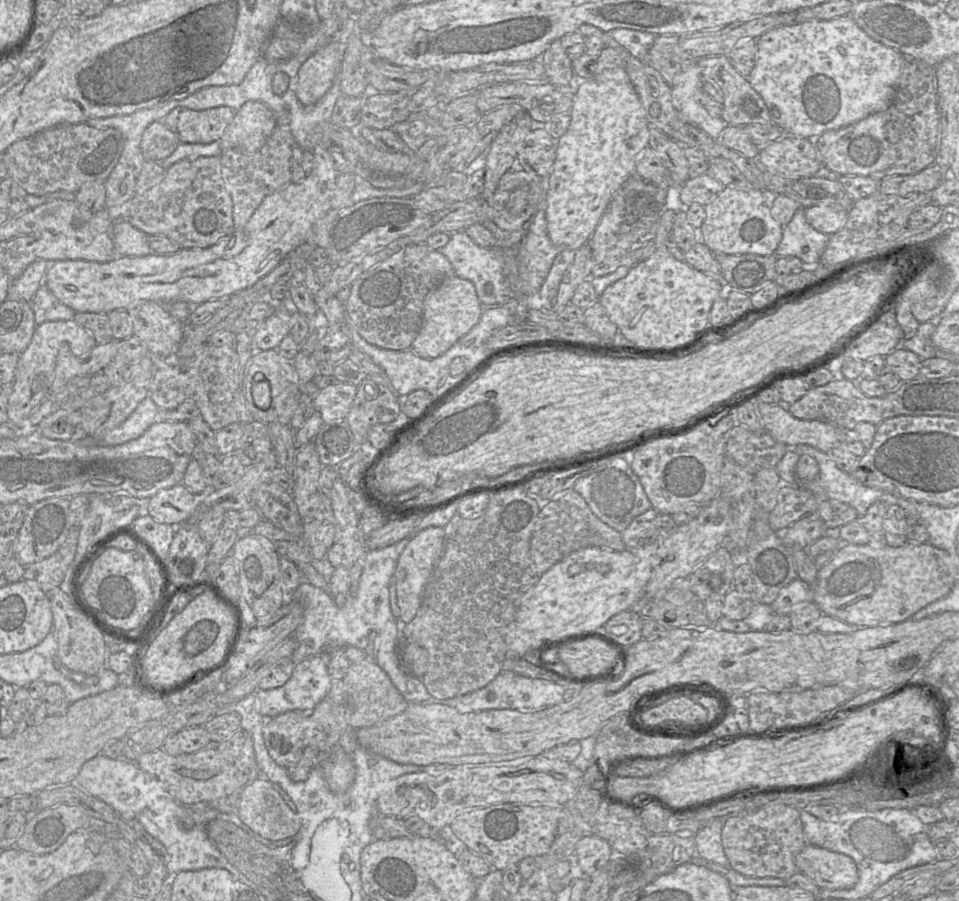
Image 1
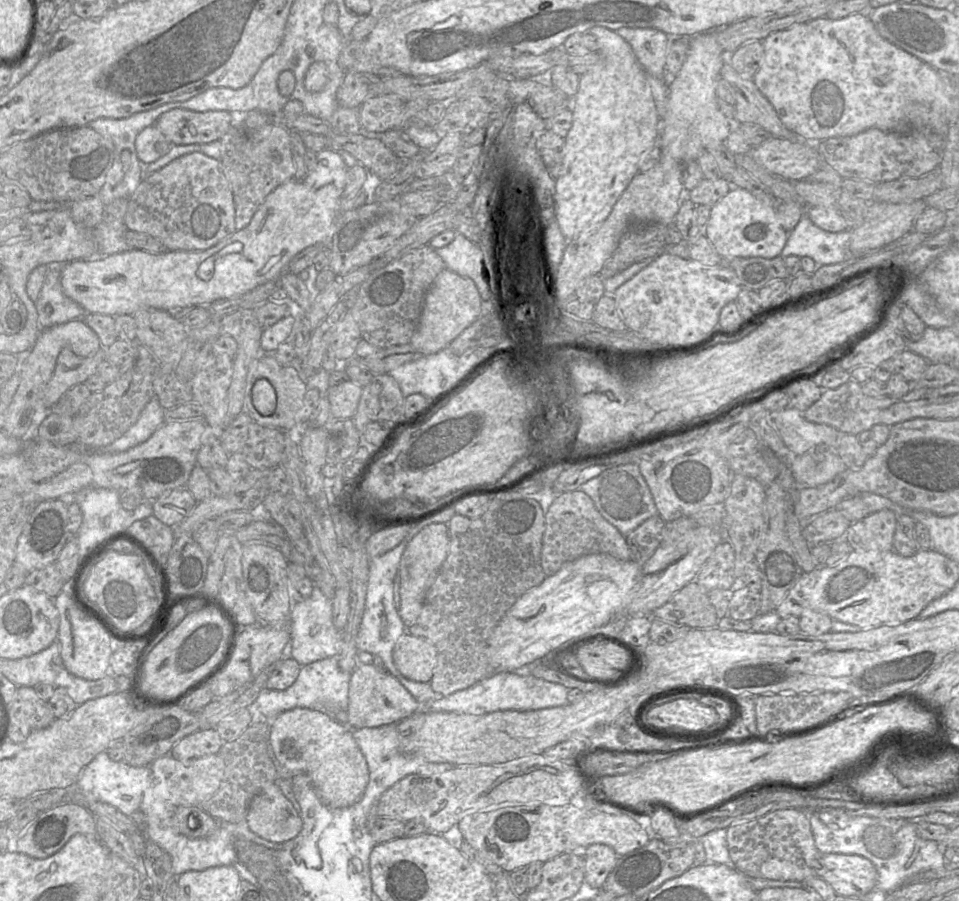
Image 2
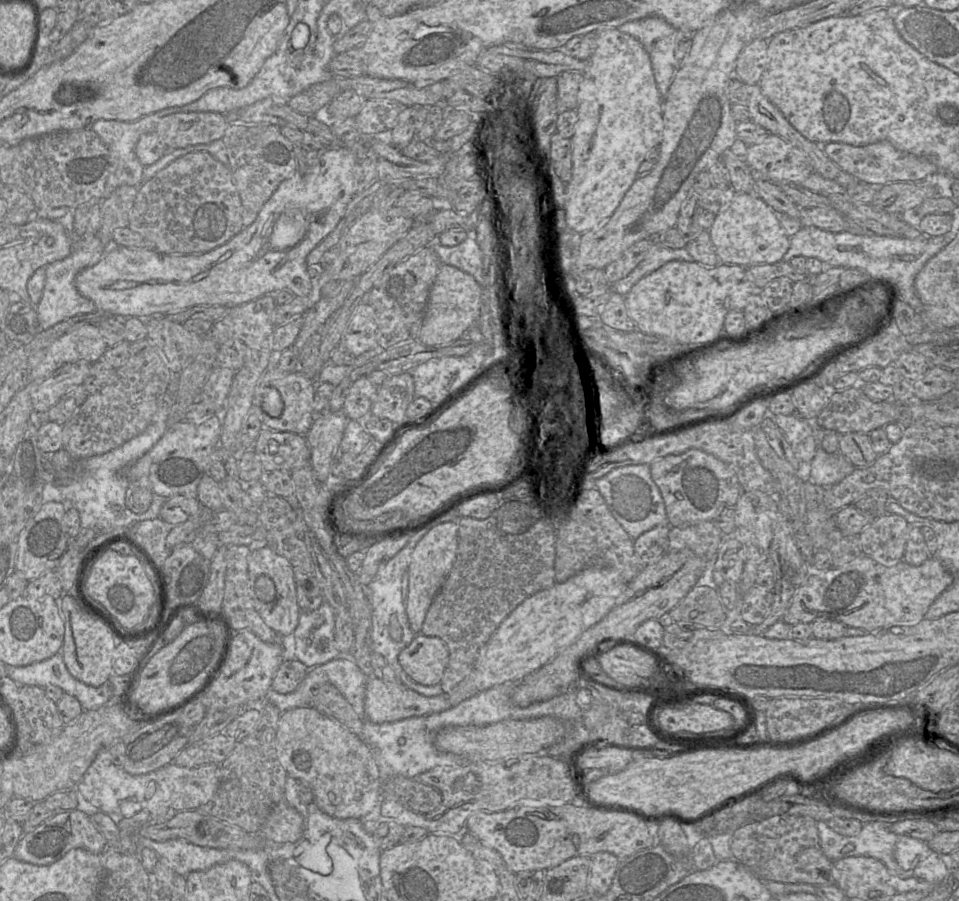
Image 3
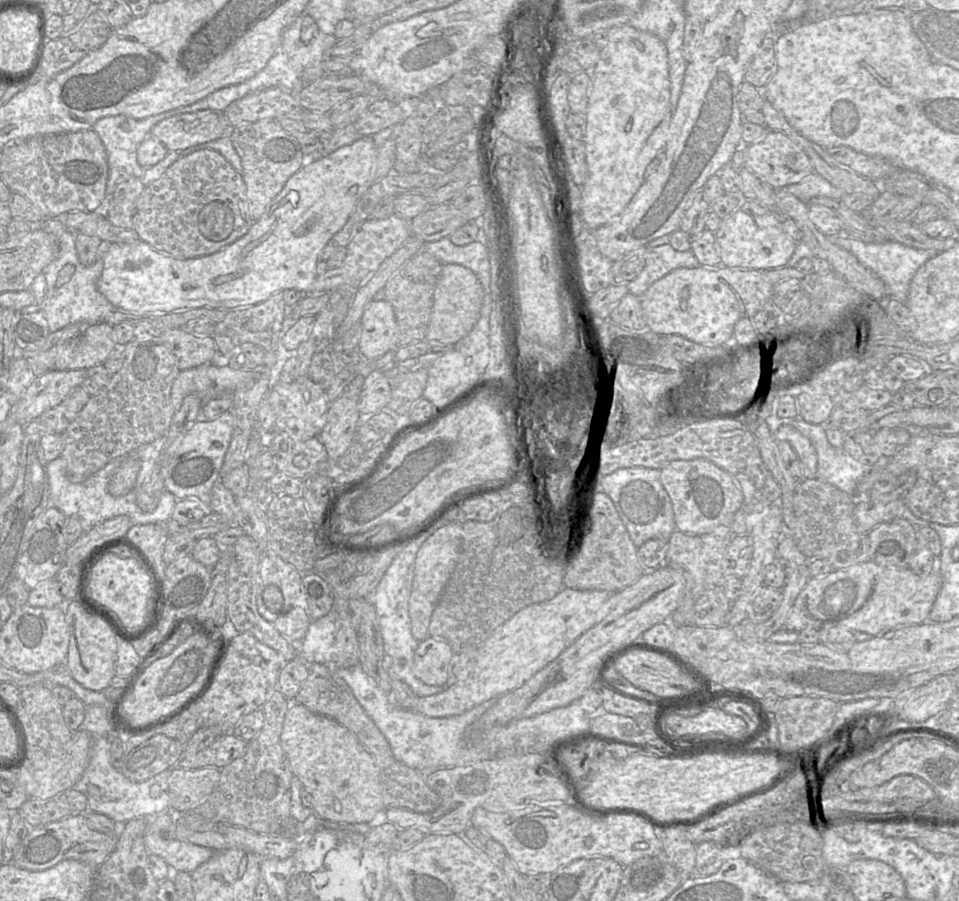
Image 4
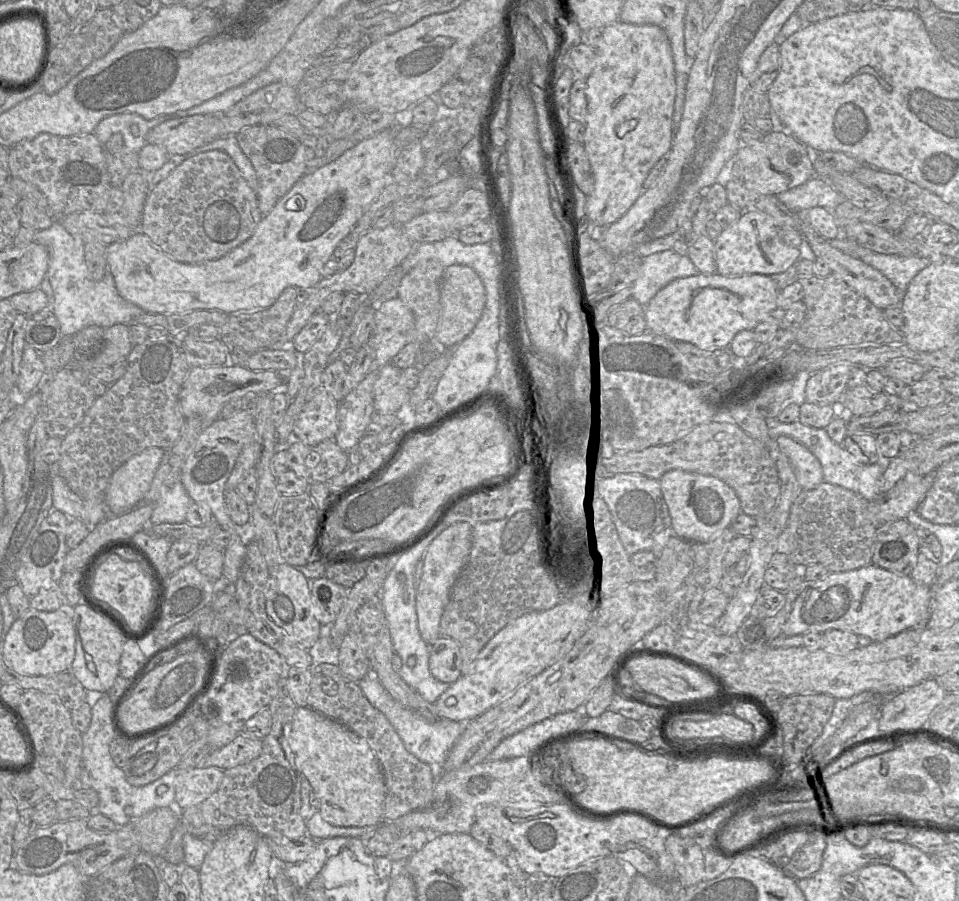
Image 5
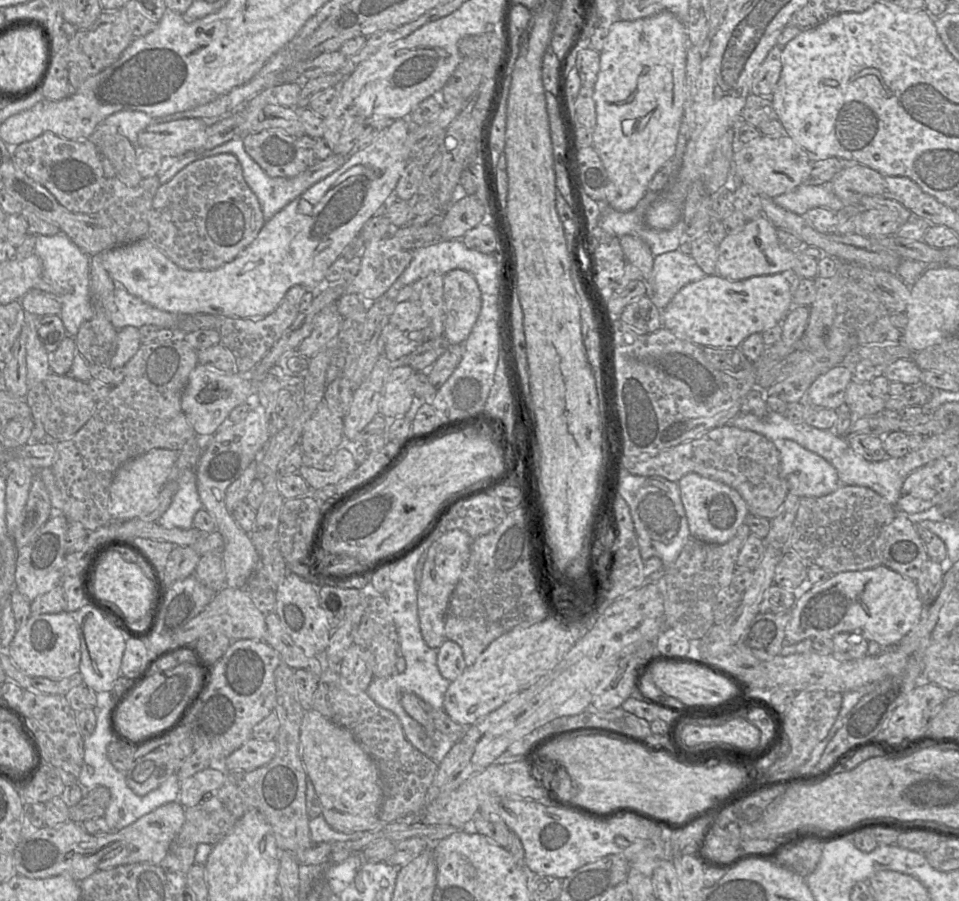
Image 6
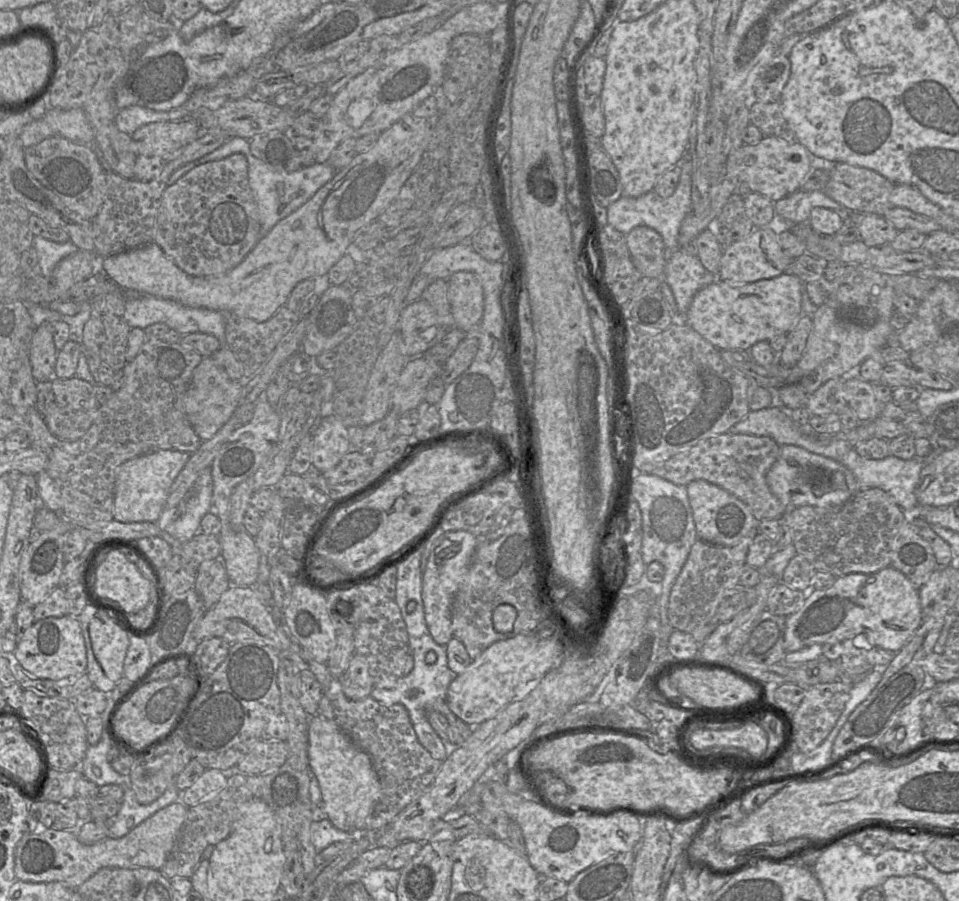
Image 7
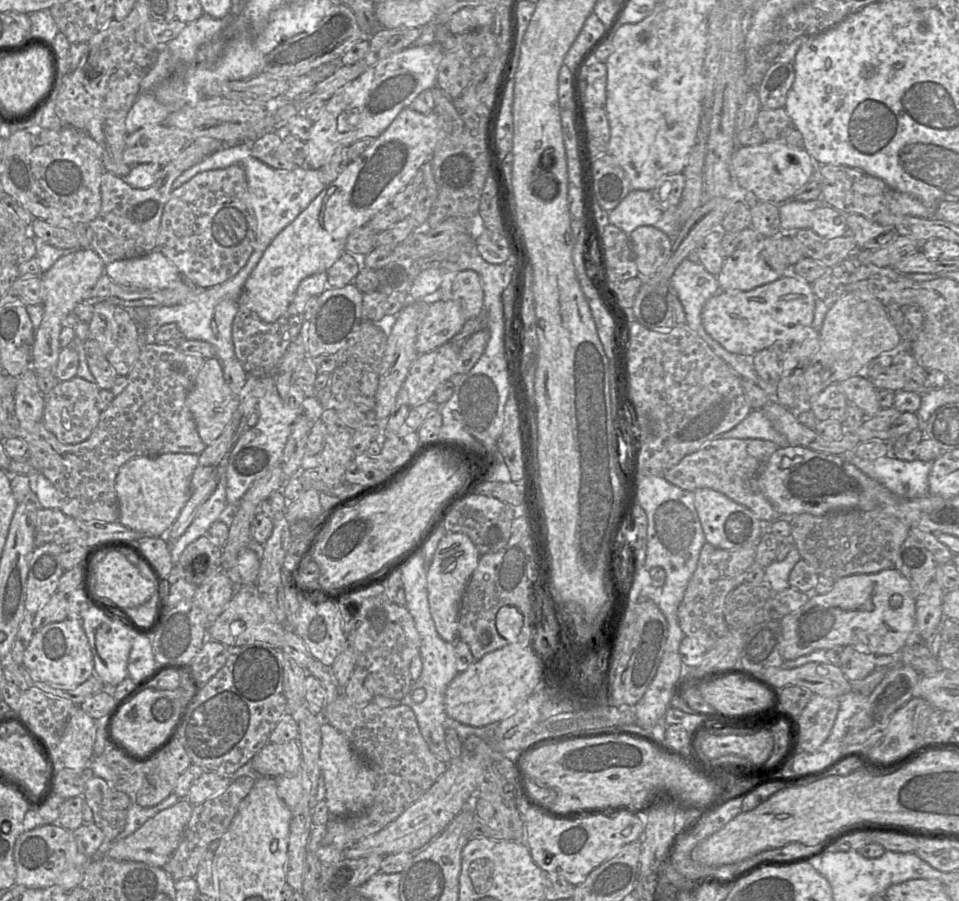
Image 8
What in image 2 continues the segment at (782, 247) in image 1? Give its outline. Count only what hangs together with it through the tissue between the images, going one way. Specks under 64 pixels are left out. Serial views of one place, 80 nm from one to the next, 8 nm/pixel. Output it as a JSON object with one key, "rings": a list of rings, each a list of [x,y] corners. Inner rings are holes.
{"rings":[[[803,215],[795,228],[788,233],[787,242],[779,257],[810,257],[817,265],[831,265],[847,261],[850,230],[827,232],[815,226]]]}

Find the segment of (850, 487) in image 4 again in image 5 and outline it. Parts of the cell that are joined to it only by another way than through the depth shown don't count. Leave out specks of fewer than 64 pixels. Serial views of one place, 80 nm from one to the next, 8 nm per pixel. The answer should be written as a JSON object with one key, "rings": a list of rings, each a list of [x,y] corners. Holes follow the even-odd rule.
{"rings":[[[776,419],[769,421],[769,432],[773,438],[782,435],[791,437],[810,450],[821,464],[824,482],[848,489],[868,501],[880,500],[883,497],[881,494],[881,480],[886,470],[886,465],[859,463],[842,445],[835,443],[830,438],[826,429],[810,427],[800,421],[782,423]]]}

